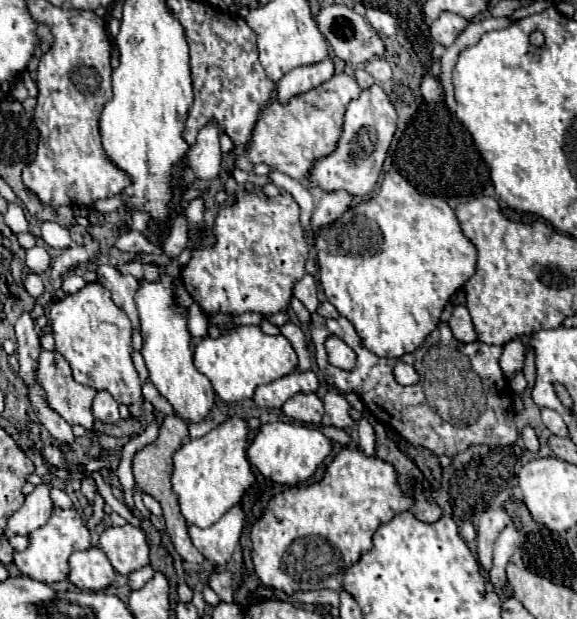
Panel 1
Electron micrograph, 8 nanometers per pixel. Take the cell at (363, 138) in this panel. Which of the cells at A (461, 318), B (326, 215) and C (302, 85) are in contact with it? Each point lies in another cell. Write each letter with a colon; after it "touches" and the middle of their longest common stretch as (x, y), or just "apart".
A: apart
B: touches (343, 189)
C: apart

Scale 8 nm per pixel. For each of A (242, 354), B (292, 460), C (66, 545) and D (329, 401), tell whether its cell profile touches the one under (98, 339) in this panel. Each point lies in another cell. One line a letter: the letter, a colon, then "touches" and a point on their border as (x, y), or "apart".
A: apart
B: apart
C: apart
D: apart

